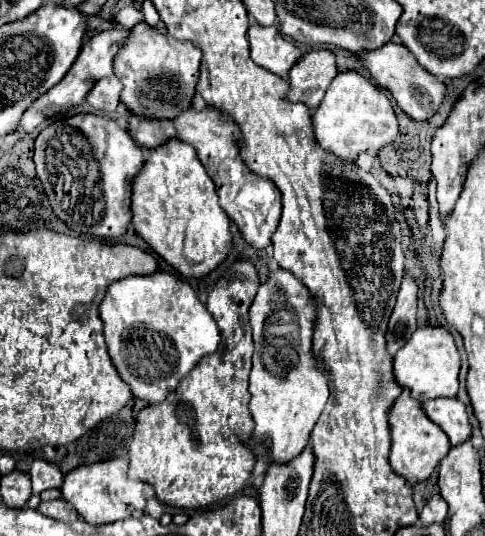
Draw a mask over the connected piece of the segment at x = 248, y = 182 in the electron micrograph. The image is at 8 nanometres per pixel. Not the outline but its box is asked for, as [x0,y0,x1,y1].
[130,107,280,249]

